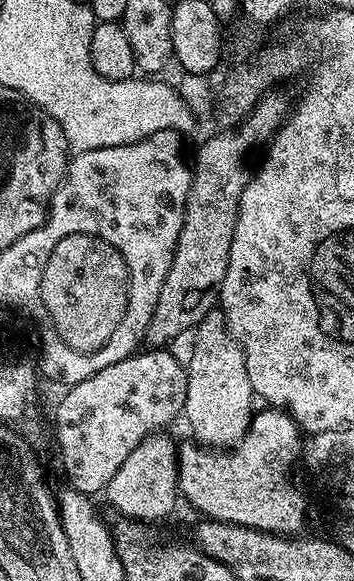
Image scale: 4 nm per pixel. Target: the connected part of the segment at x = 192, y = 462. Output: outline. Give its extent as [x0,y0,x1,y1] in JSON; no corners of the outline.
[177,406,307,537]

